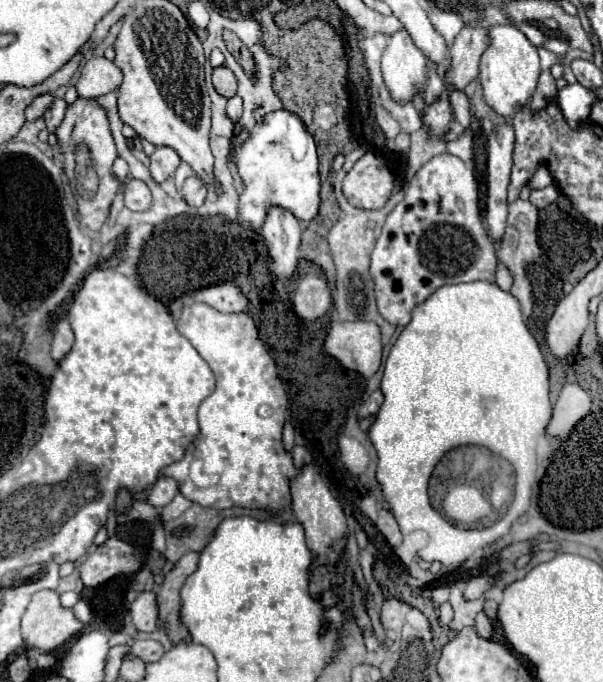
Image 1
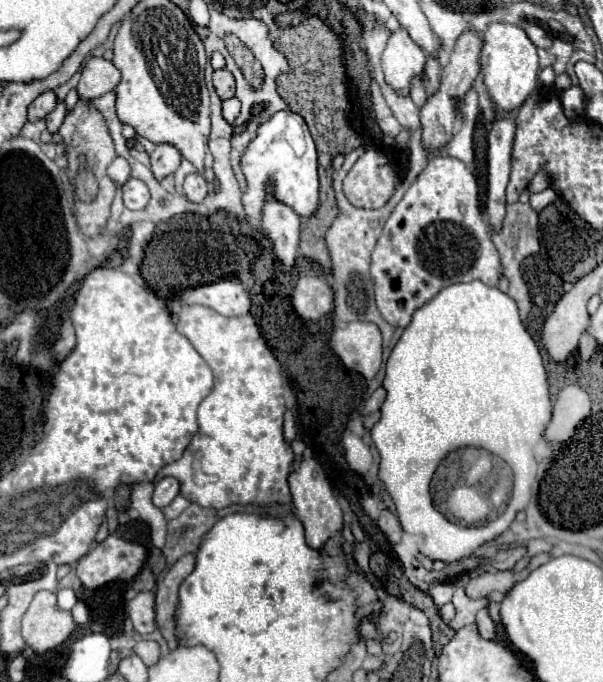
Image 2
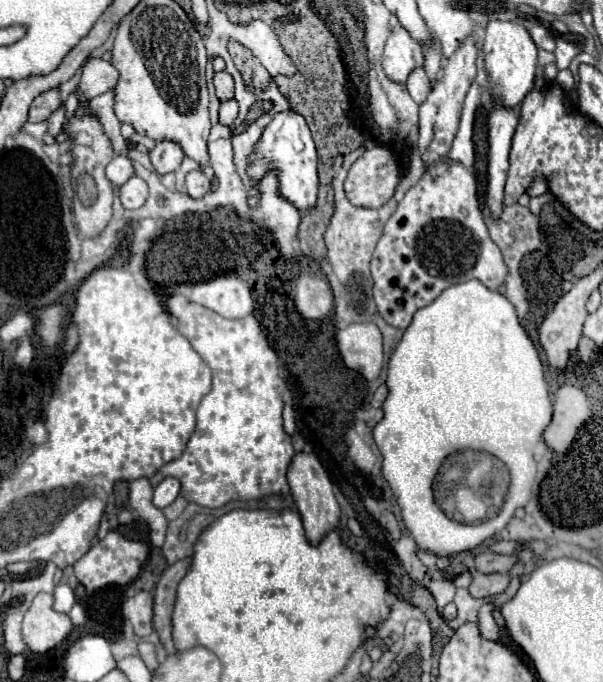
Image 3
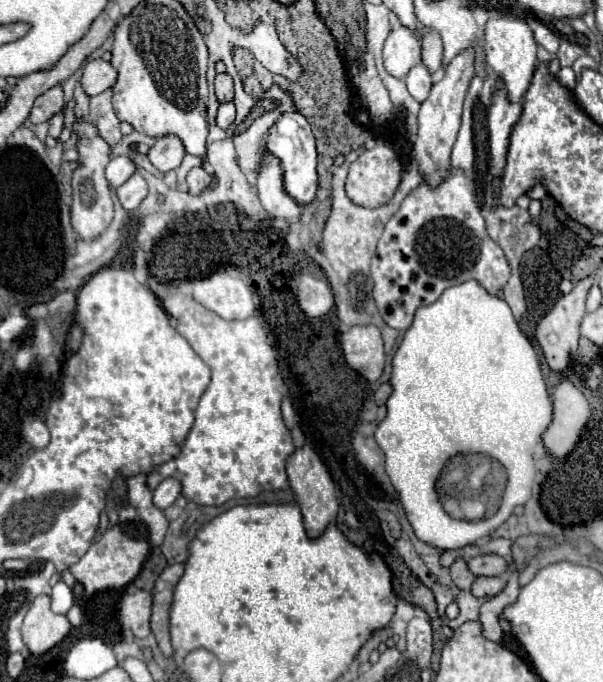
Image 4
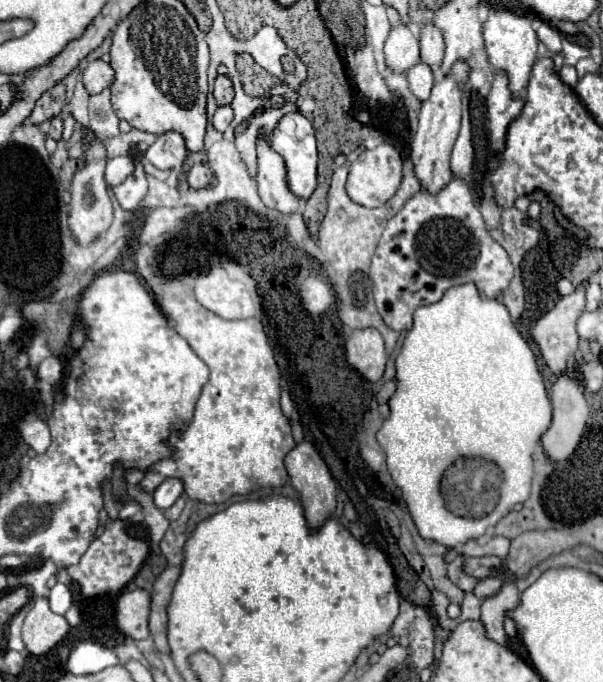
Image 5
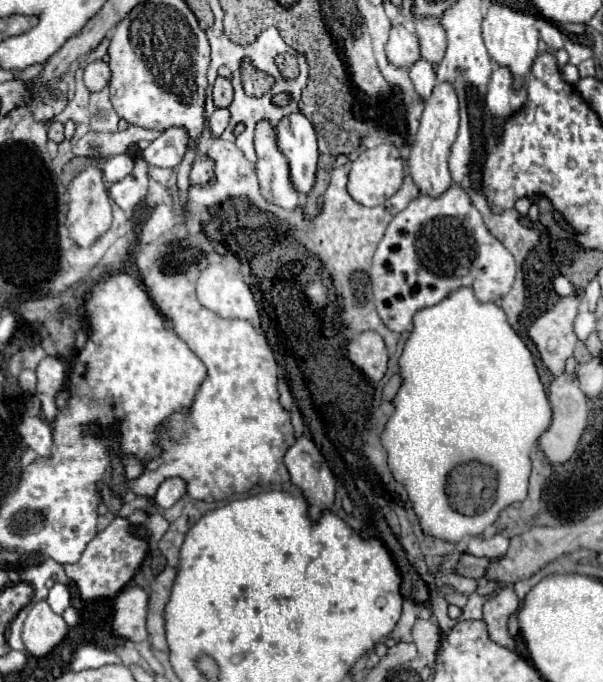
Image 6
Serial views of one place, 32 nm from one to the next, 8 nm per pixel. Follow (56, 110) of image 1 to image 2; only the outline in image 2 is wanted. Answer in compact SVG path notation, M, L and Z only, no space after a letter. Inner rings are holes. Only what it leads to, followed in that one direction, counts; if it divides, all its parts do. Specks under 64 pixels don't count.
M60 100L60 102L58 102L58 106L56 106L48 116L46 116L48 132L50 132L50 134L56 134L56 132L58 132L58 128L62 126L64 118L66 118L66 106L64 106L64 102Z

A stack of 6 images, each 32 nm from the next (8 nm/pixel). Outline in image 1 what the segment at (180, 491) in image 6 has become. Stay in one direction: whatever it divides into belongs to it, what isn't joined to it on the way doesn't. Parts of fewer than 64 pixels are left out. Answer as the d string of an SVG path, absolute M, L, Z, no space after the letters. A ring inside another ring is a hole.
M160 476L156 480L156 484L152 486L152 492L148 494L148 502L156 508L162 508L166 504L172 502L172 498L178 494L178 482L174 478L166 478L166 476Z

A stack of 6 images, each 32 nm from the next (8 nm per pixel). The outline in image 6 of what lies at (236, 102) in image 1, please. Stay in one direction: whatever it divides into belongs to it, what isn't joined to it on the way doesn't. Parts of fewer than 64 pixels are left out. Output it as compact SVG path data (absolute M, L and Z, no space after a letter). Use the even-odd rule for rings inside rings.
M218 108L218 110L210 116L210 134L212 134L212 136L220 136L220 134L226 130L228 120L230 120L228 108Z

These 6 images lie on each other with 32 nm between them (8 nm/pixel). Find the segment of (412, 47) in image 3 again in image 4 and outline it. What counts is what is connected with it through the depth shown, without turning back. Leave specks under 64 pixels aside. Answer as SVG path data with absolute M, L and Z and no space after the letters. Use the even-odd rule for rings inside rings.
M404 26L392 28L392 32L384 44L386 70L396 78L404 78L408 74L408 70L420 62L422 60L420 60L418 36L412 36L412 32L408 32L408 28L404 28Z

